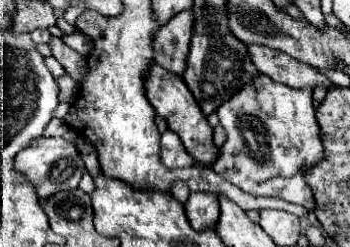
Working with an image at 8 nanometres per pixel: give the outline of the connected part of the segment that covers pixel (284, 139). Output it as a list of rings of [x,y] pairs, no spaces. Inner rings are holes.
[[[257,75],[251,85],[245,85],[245,89],[241,89],[225,105],[221,105],[221,109],[217,109],[219,121],[227,131],[227,141],[221,147],[221,155],[213,163],[213,171],[253,197],[277,197],[313,211],[313,191],[305,181],[305,173],[325,155],[311,93],[311,89],[289,89],[287,85],[271,81],[267,75]]]

